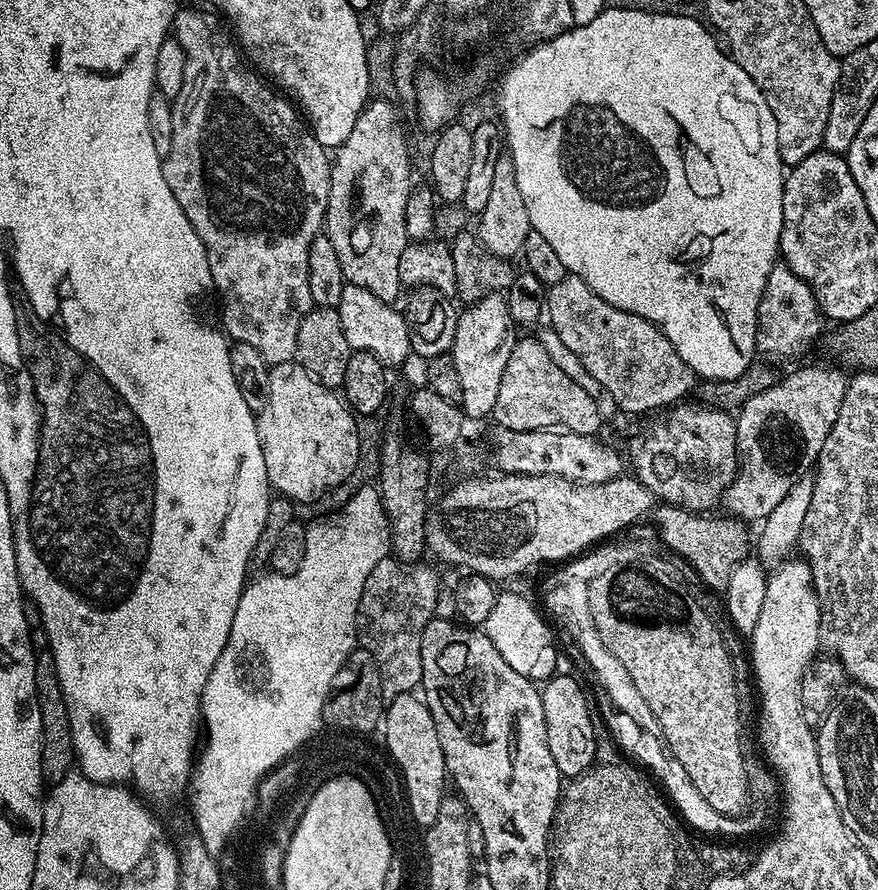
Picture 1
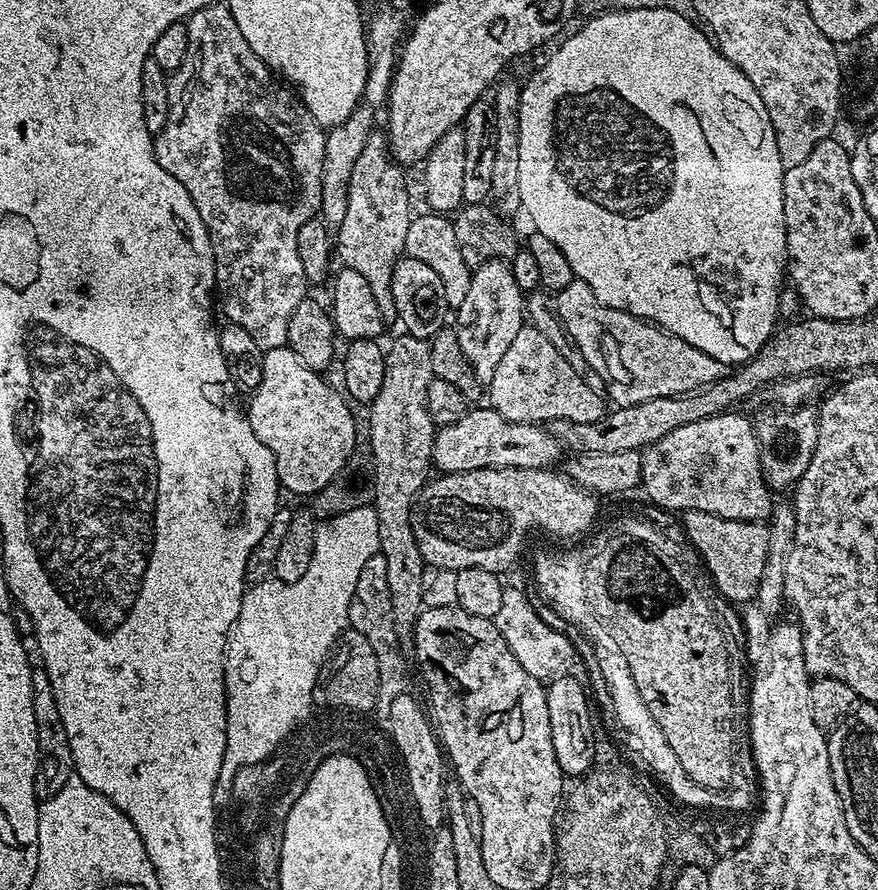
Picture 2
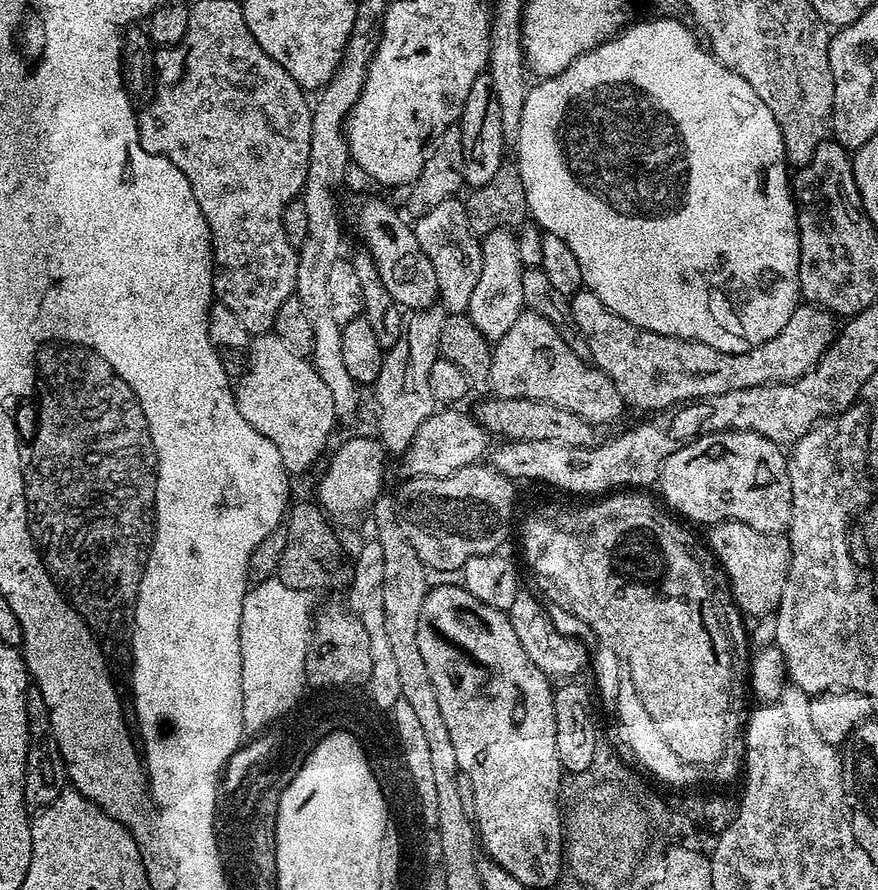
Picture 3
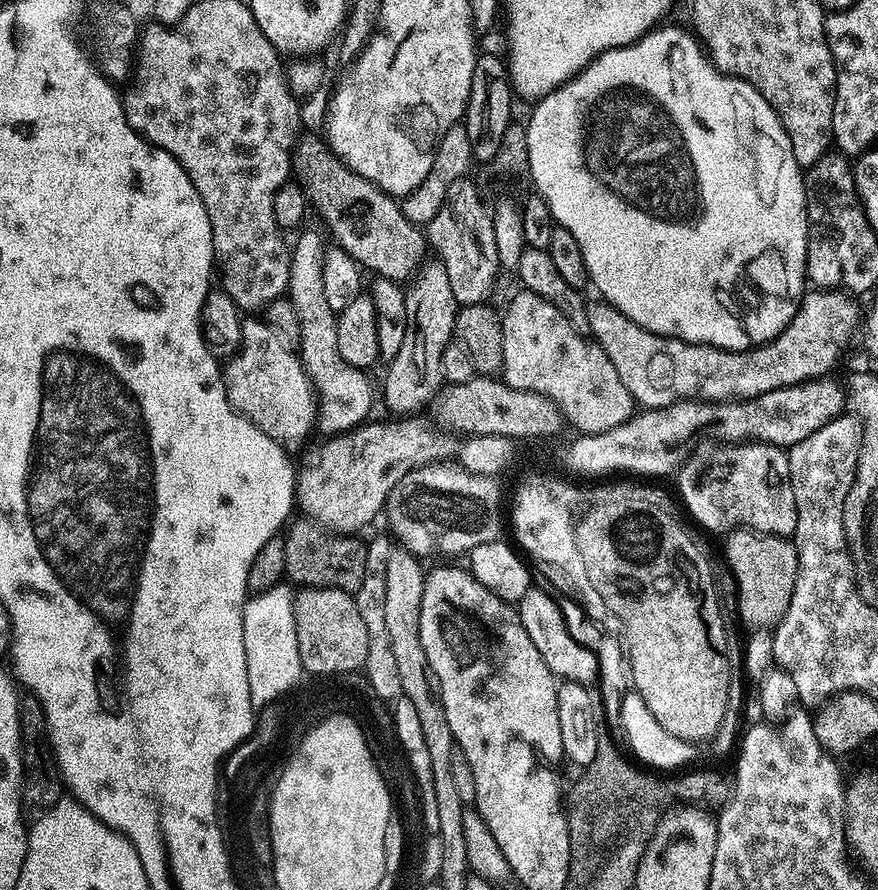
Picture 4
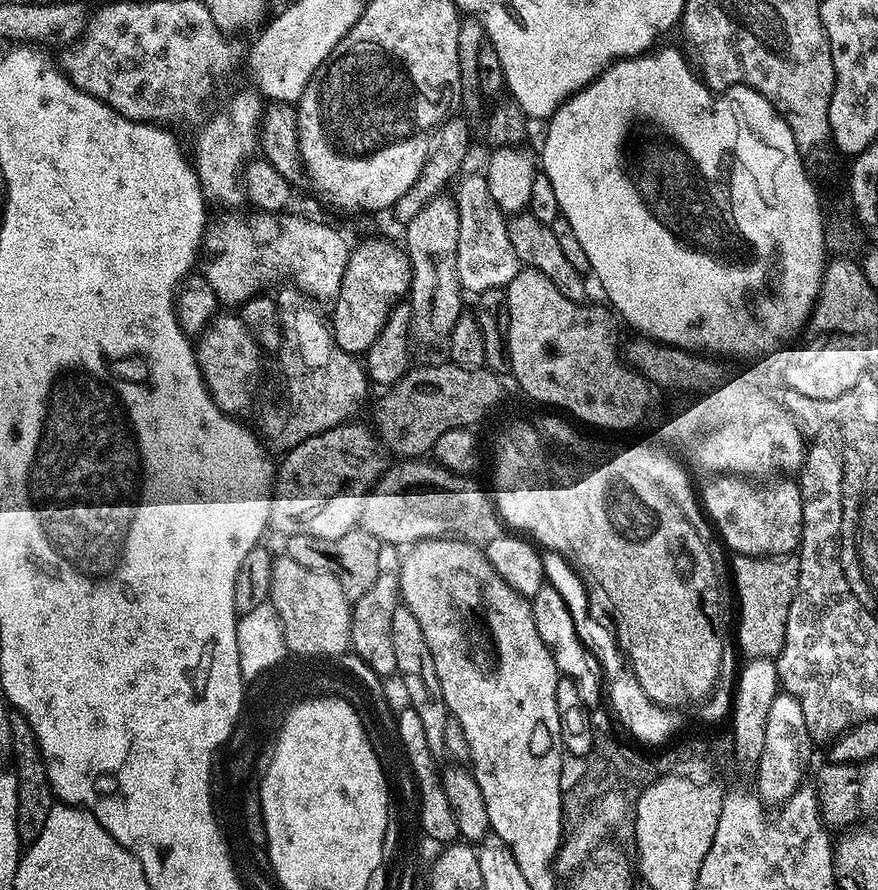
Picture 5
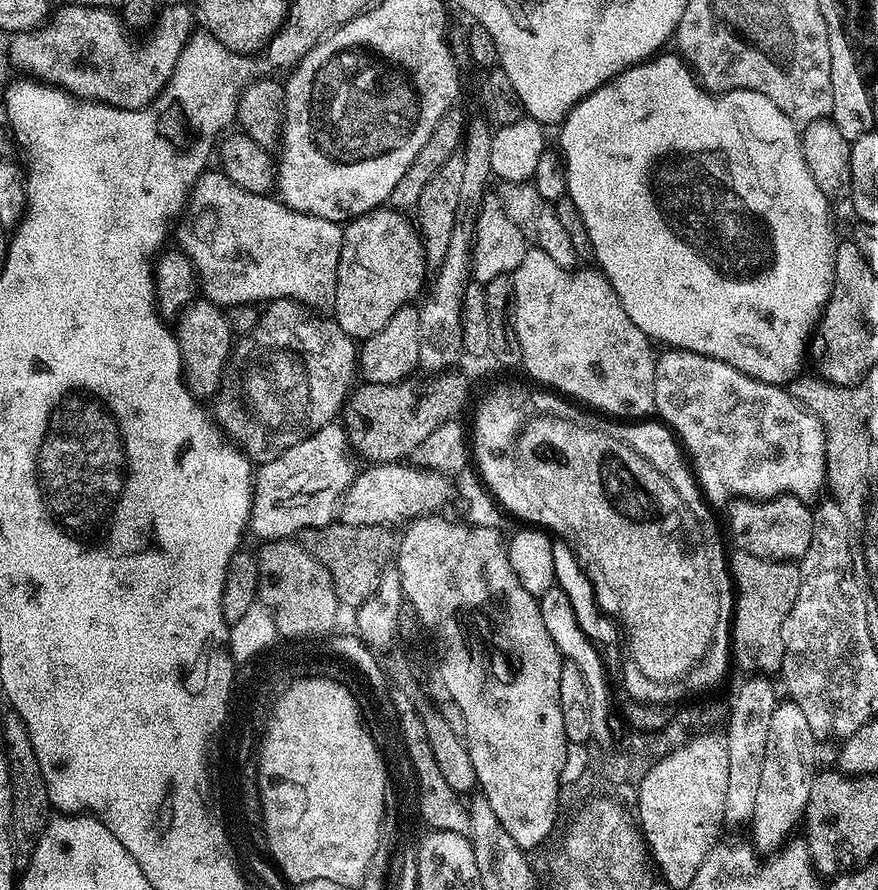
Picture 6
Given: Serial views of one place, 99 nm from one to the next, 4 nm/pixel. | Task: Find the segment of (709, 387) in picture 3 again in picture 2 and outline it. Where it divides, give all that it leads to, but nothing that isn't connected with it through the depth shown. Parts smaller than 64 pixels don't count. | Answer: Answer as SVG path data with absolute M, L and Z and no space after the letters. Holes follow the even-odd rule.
M574 278L566 290L555 293L554 307L568 337L582 350L582 358L602 378L604 392L613 405L625 408L650 398L681 396L718 382L730 371L729 365L702 354L690 342L682 342L682 338L671 336L651 322L598 302L594 290L581 280Z

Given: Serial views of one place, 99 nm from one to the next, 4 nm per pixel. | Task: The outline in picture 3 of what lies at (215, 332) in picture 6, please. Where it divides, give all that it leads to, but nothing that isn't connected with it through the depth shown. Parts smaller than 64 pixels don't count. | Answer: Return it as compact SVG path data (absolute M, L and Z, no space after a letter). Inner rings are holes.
M274 334L257 335L248 353L248 368L235 381L234 391L242 418L246 418L262 438L270 438L270 442L278 446L282 466L289 474L315 466L336 428L338 417L330 389L305 357L294 354L294 350L288 349L282 338Z

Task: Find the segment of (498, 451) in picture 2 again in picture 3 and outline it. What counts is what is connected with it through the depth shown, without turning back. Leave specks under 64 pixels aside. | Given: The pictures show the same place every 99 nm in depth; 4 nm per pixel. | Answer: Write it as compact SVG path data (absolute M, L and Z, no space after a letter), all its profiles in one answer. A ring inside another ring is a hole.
M436 410L426 418L426 422L422 422L418 434L414 434L407 452L402 456L409 477L446 478L472 464L481 463L489 455L489 432L478 423L475 415L468 413L467 416L464 412L456 411L460 410Z

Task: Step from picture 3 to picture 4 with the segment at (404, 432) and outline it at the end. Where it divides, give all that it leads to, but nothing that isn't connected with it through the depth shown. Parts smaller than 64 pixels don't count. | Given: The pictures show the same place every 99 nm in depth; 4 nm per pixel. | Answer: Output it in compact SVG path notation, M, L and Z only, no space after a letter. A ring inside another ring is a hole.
M433 258L434 260L421 263L418 271L411 277L410 285L406 292L406 318L408 319L408 325L406 326L406 338L402 341L402 350L398 350L398 358L387 361L386 368L388 373L384 376L384 404L389 408L389 413L392 414L416 414L420 407L427 405L431 401L432 397L440 391L442 385L445 383L444 371L442 370L442 354L446 350L446 346L452 343L454 339L454 333L456 330L456 313L458 311L458 305L454 298L454 290L450 290L450 277L446 272L446 266L441 263L439 259Z

